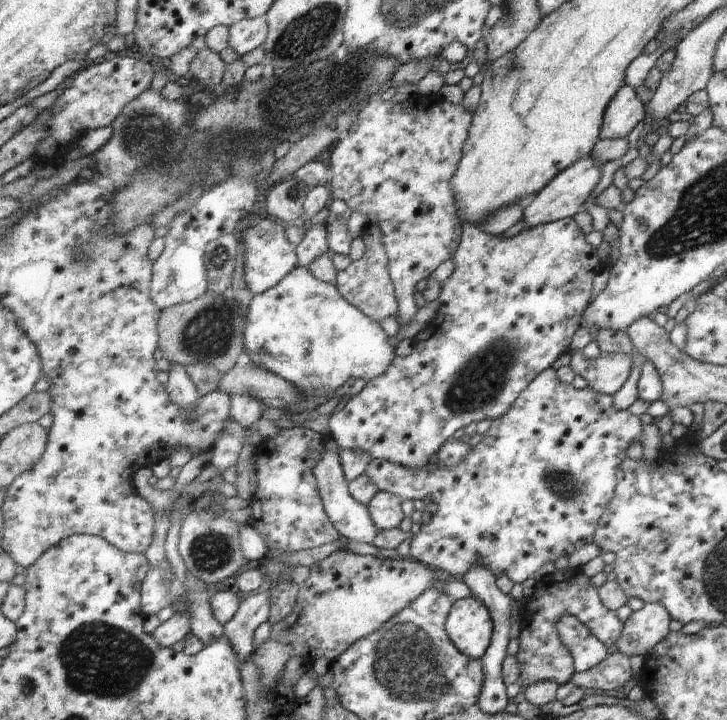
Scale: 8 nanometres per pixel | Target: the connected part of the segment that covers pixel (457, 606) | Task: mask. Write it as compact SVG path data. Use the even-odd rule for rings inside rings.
M477 597L455 601L446 625L456 647L481 660L492 641L494 622L488 606Z

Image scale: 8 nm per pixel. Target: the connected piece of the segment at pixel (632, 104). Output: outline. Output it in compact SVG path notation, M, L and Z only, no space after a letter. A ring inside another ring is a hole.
M623 85L604 114L601 139L625 139L643 118L643 104L631 85Z

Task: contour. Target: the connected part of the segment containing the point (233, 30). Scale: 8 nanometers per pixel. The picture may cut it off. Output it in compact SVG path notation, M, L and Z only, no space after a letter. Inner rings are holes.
M263 17L245 19L230 27L230 46L240 55L263 46L268 39L269 25Z

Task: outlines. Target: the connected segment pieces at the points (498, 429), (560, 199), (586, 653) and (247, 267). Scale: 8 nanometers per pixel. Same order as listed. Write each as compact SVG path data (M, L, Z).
M555 368L547 369L541 373L527 389L521 393L517 399L516 405L502 417L496 418L489 430L484 433L484 437L479 441L471 450L470 453L464 458L463 461L458 462L455 466L442 465L439 462L425 463L420 467L408 467L401 463L396 463L387 460L387 458L373 459L369 468L366 470L373 482L381 491L387 491L402 499L423 499L431 496L439 508L435 512L435 516L427 525L420 529L420 532L413 536L410 542L409 556L427 566L433 566L437 572L442 576L446 574L453 574L453 576L463 578L472 566L483 565L487 567L493 574L501 576L505 574L514 583L521 584L525 580L529 580L535 576L547 562L557 562L563 554L568 557L573 554L577 548L587 546L596 542L596 530L600 526L600 522L604 516L605 510L608 509L609 503L616 496L616 486L618 483L618 473L620 466L628 458L627 450L631 444L641 442L641 416L637 416L629 412L629 410L621 410L616 407L613 395L601 394L601 391L594 389L591 385L587 388L579 390L572 384L564 383L557 376Z
M588 156L583 160L570 166L561 174L558 174L551 182L548 182L533 198L531 206L528 206L524 212L524 218L521 220L523 225L533 228L539 225L552 223L559 219L566 219L575 216L577 212L583 210L583 202L593 194L601 180L601 164L593 157Z
M566 614L555 625L564 645L572 651L576 672L582 673L600 665L610 654L602 643L576 616Z
M261 218L254 225L249 225L239 236L244 240L244 273L249 288L261 294L277 286L288 274L299 266L296 245L287 235L287 227L279 221Z

